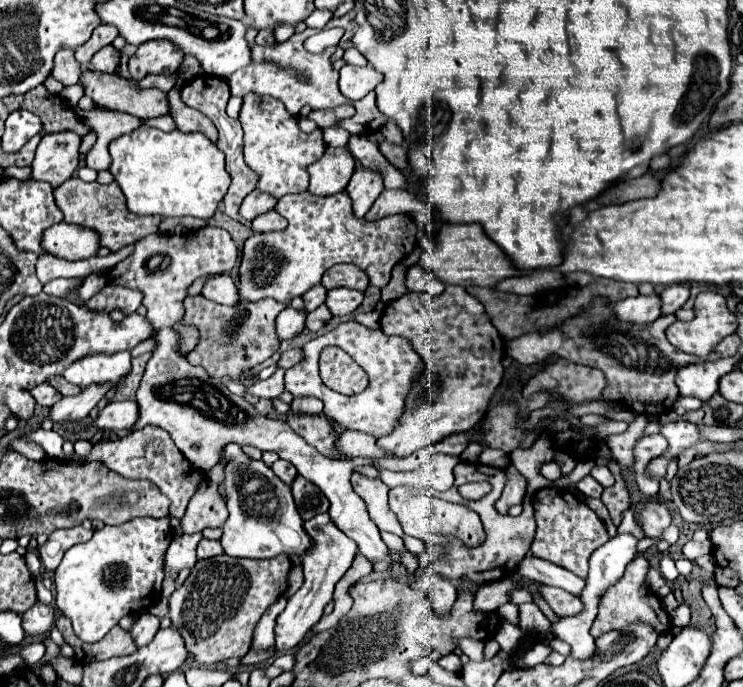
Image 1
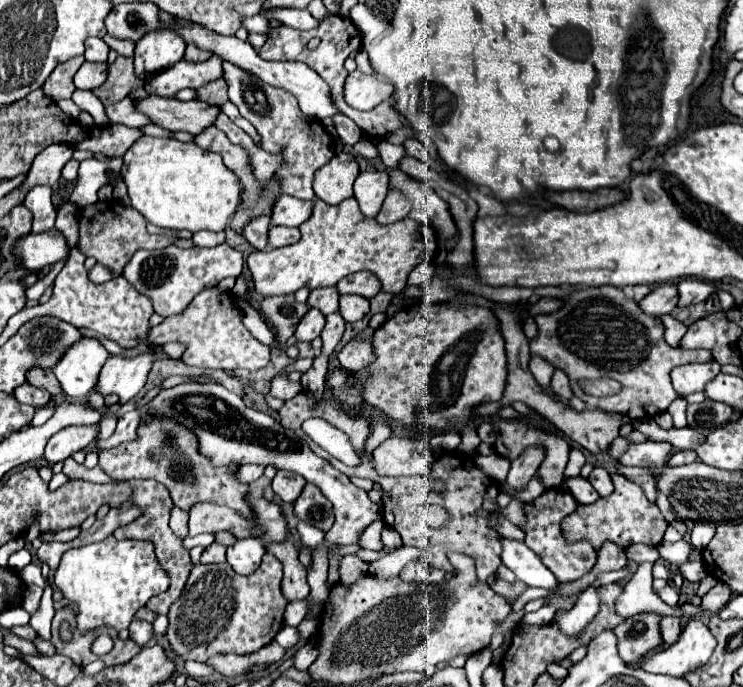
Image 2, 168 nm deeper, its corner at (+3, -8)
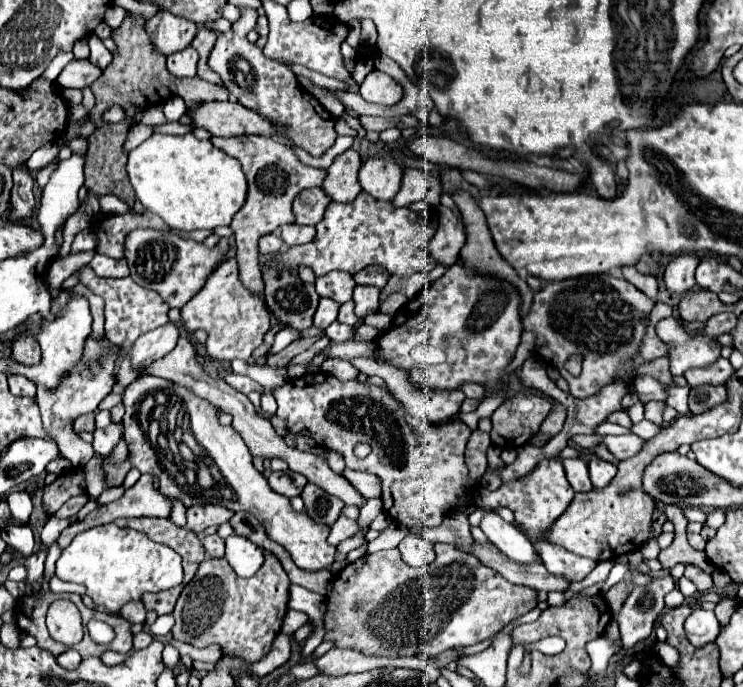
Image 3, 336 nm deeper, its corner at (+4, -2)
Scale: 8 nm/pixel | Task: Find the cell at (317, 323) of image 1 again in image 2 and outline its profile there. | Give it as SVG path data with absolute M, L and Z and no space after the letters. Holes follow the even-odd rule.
M333 312L331 316L325 316L325 326L321 332L321 340L323 340L323 350L327 352L327 356L335 350L337 342L341 340L341 334L345 330L345 320L341 318L339 312Z

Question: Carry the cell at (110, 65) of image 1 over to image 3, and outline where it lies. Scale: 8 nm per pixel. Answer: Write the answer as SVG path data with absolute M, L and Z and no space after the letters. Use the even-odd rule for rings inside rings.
M72 60L54 80L58 88L86 88L102 74L100 68L90 64L88 60Z

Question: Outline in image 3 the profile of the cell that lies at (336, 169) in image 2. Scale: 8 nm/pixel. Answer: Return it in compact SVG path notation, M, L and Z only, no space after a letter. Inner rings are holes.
M346 150L344 154L336 156L332 166L328 168L328 176L322 184L324 192L334 202L352 202L358 192L362 192L362 186L358 182L358 170L360 170L360 156L354 150Z

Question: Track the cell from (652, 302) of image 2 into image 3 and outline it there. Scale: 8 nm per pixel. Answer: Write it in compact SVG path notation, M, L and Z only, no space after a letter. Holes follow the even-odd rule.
M698 254L674 256L674 260L666 266L666 272L664 272L666 288L674 294L686 294L688 290L692 290L696 286L694 270L698 268L698 262L700 262Z

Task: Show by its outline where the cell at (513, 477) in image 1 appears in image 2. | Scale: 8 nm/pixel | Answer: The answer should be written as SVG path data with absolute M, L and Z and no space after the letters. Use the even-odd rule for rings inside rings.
M527 448L523 452L523 456L519 456L517 460L511 462L511 470L509 470L505 482L513 488L513 492L521 492L529 484L529 480L537 472L541 460L543 460L541 448Z

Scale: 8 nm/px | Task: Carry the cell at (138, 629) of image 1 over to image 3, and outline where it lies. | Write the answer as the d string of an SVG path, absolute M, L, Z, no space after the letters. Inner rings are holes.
M126 602L126 606L122 606L120 616L126 618L130 624L144 624L146 620L146 610L142 602Z

